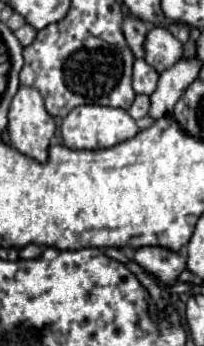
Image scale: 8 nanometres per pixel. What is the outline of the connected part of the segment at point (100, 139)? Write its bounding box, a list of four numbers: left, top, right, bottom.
[62,104,138,150]

